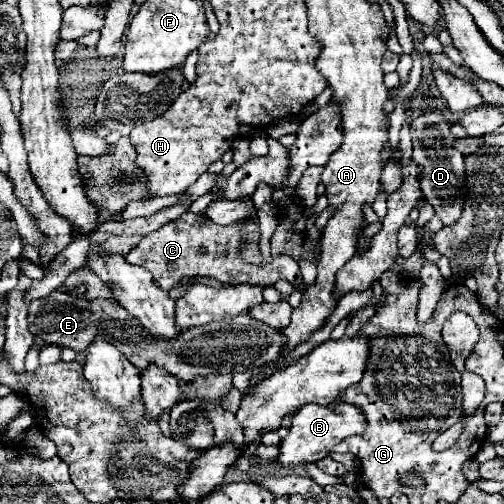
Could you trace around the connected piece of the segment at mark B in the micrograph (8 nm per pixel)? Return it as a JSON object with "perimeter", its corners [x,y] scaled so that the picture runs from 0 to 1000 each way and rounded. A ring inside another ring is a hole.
{"perimeter":[[[611,802],[595,810],[579,829],[579,849],[571,865],[556,877],[556,905],[548,909],[563,925],[591,925],[599,917],[631,917],[643,909],[675,873],[690,865],[706,865],[722,857],[730,837],[722,833],[722,821],[702,802],[663,802],[663,806],[635,806],[635,802]]]}

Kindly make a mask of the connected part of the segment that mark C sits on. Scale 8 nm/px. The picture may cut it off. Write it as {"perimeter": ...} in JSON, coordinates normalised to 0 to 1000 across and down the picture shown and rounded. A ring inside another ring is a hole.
{"perimeter":[[[365,421],[365,429],[357,429],[357,437],[341,437],[341,444],[325,444],[325,452],[286,468],[278,476],[278,484],[270,492],[262,492],[250,504],[250,516],[258,524],[274,524],[282,532],[290,532],[302,552],[310,556],[310,563],[317,563],[317,571],[337,575],[349,563],[357,563],[369,552],[409,552],[433,563],[524,563],[524,567],[540,567],[552,552],[575,556],[587,571],[599,567],[599,544],[591,532],[591,520],[571,508],[540,508],[536,520],[524,520],[520,528],[504,528],[492,524],[480,508],[484,496],[484,480],[480,480],[480,448],[492,437],[476,437],[468,444],[456,448],[437,448],[437,444],[421,444],[421,437],[413,437],[409,425],[381,425],[381,421]]]}

